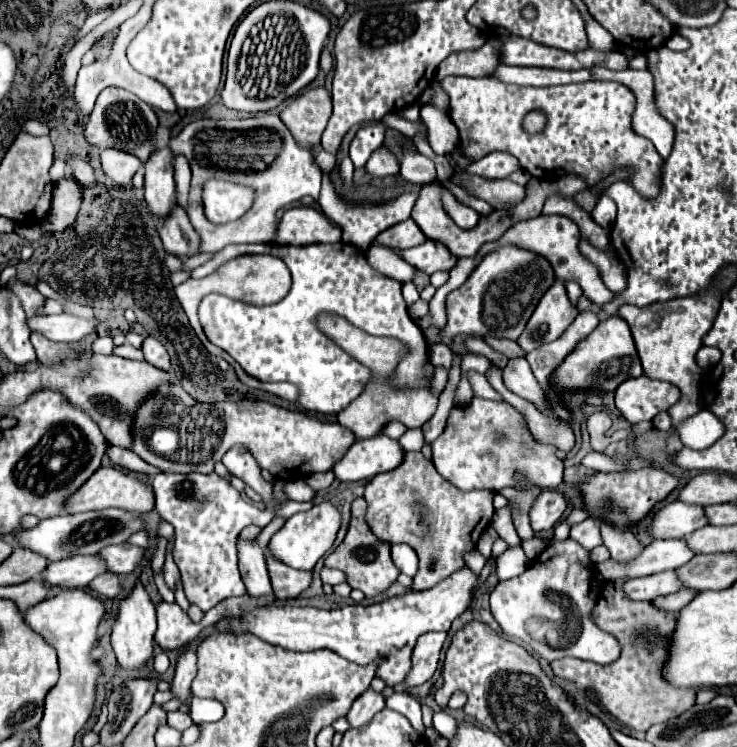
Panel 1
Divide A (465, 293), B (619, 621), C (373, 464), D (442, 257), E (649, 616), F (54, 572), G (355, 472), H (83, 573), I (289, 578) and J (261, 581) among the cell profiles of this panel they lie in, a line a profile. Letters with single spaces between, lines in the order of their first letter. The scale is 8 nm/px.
A
B E
C G
D
F H
I
J

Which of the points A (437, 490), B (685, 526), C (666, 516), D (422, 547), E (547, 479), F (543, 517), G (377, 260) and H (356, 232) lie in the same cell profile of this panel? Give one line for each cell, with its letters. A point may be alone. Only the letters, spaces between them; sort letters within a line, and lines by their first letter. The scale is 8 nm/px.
A D
B C
E
F
G
H

